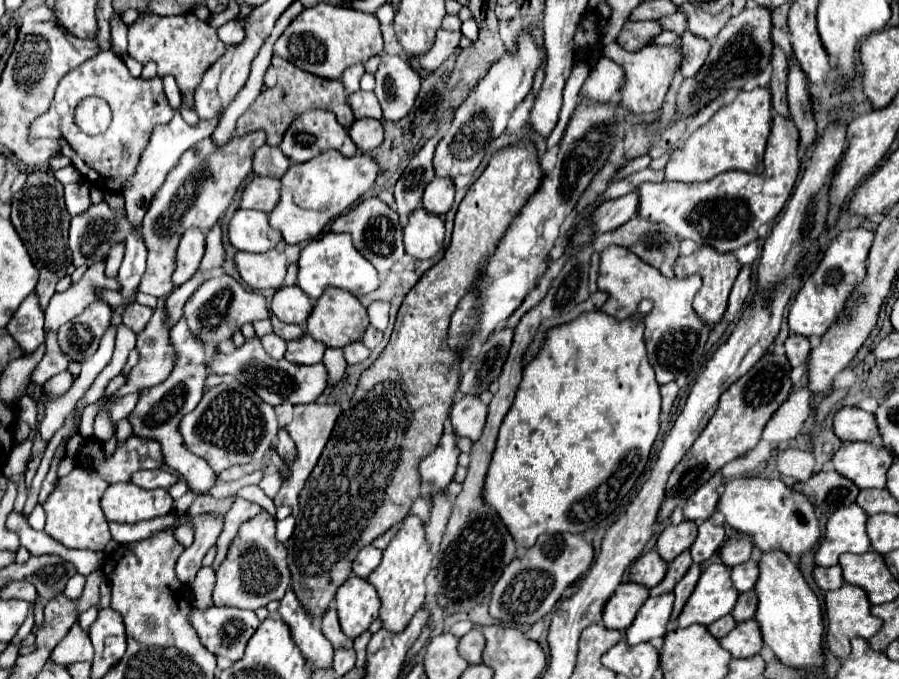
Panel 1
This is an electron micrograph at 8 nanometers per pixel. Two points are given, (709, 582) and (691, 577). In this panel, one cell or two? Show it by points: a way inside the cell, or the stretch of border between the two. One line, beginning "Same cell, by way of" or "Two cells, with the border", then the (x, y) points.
Two cells, with the border (675, 625), (688, 598), (692, 595), (698, 583), (701, 571)

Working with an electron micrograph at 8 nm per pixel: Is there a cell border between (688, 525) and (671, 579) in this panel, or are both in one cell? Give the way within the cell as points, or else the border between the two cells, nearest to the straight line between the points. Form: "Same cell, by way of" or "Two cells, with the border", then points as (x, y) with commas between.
Two cells, with the border (668, 563), (673, 562), (684, 550), (690, 549)

